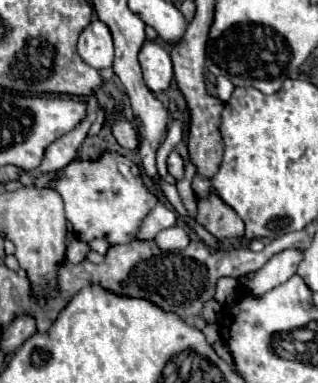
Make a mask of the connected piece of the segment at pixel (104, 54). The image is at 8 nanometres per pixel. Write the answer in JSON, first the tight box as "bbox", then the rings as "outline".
{"bbox":[77,21,113,69],"outline":[[[101,21],[89,23],[79,35],[77,51],[81,59],[93,69],[107,69],[113,65],[113,41],[109,27]]]}

